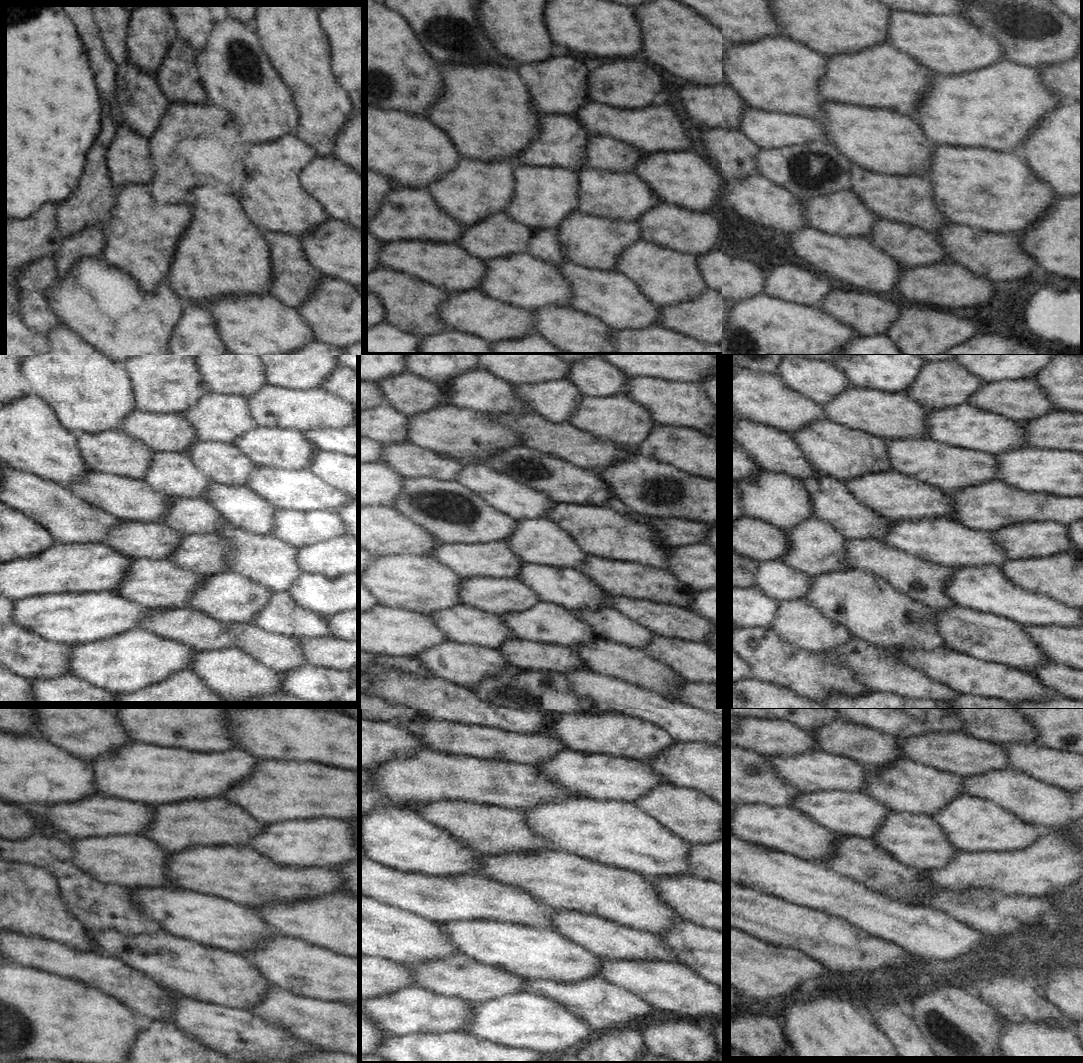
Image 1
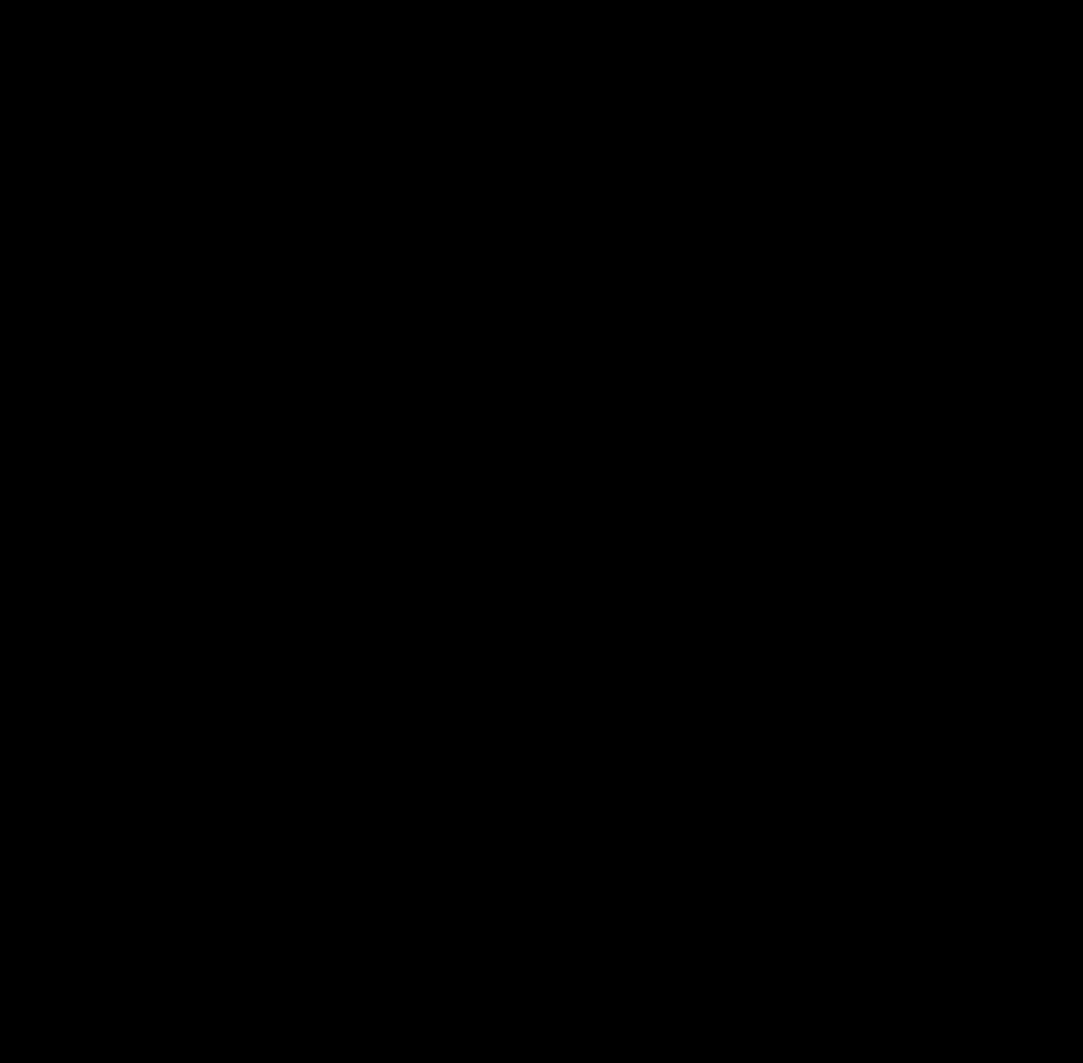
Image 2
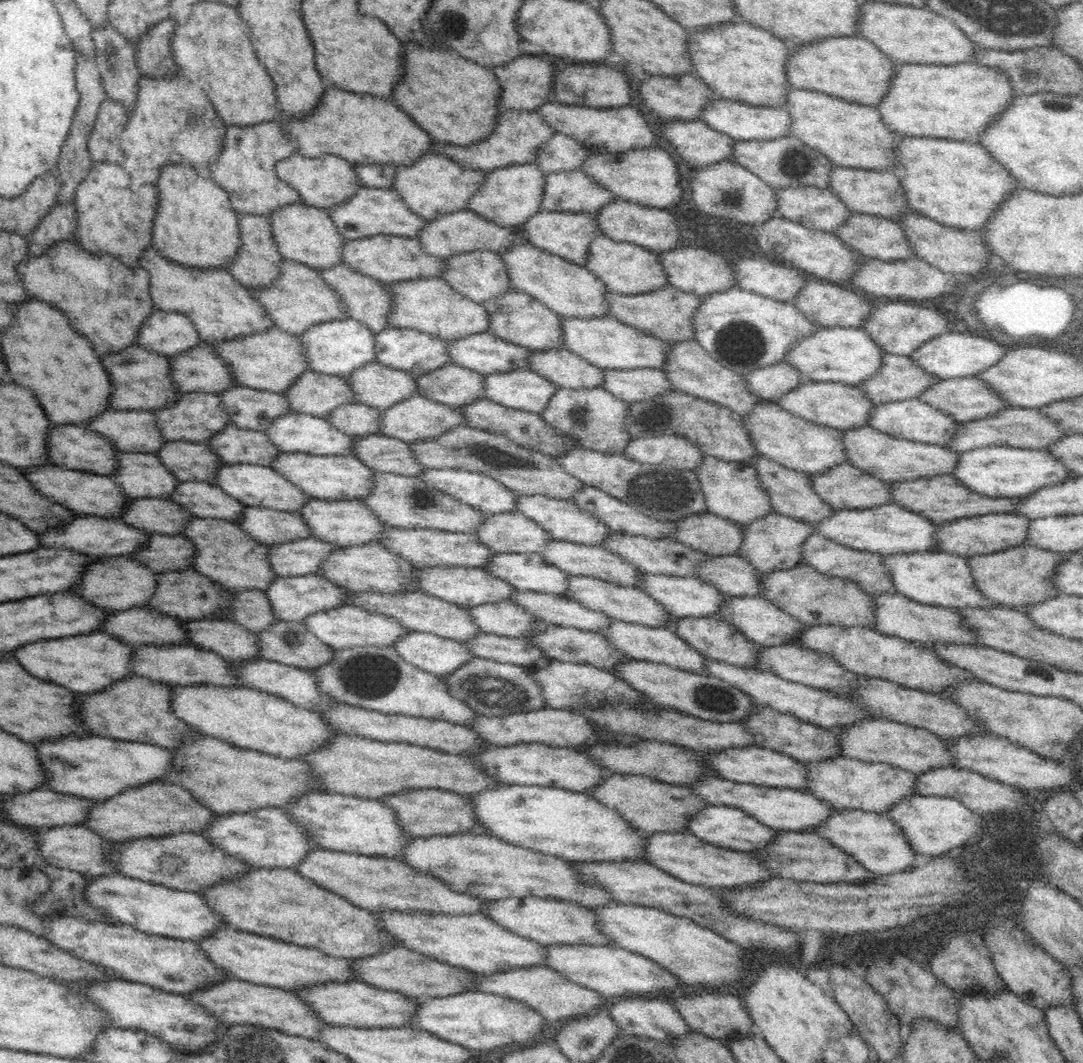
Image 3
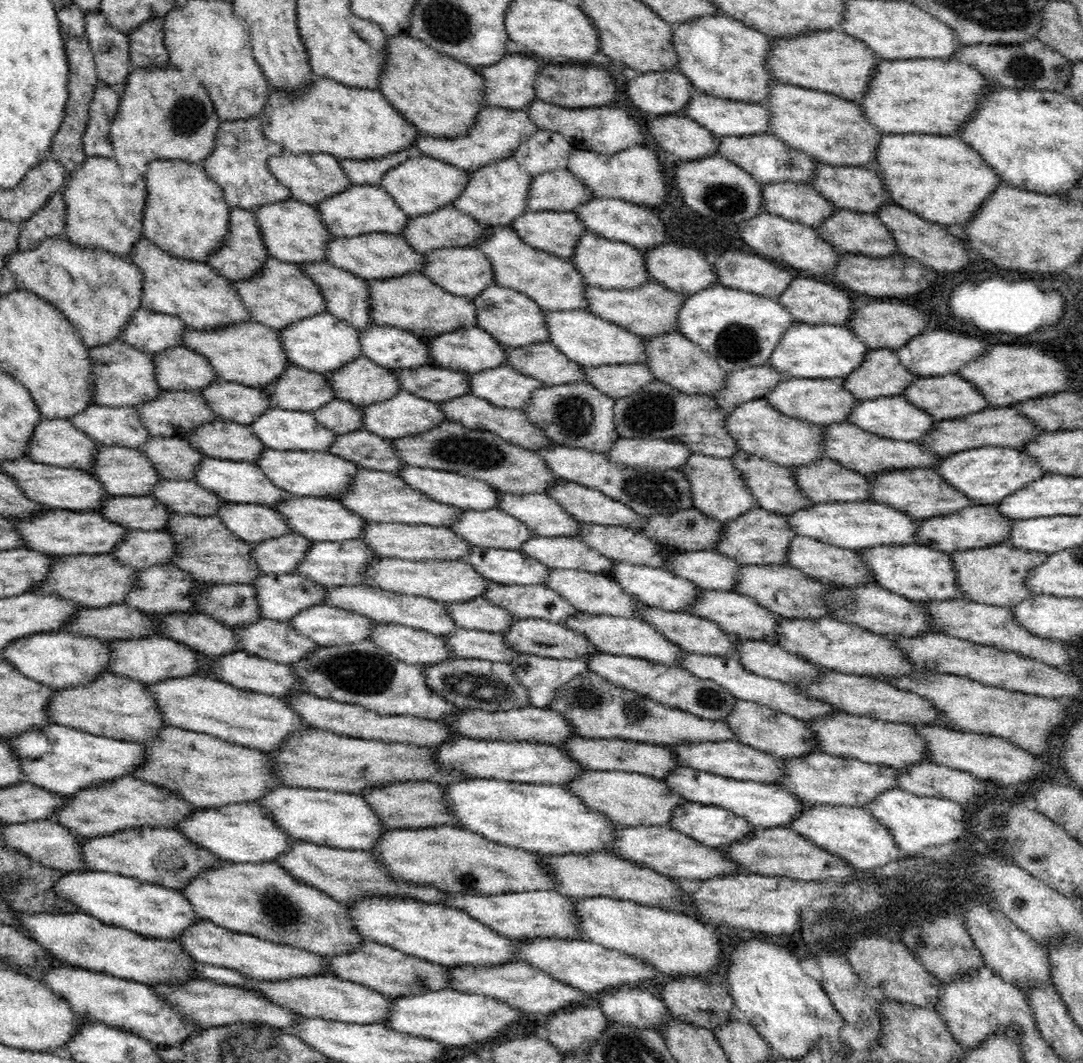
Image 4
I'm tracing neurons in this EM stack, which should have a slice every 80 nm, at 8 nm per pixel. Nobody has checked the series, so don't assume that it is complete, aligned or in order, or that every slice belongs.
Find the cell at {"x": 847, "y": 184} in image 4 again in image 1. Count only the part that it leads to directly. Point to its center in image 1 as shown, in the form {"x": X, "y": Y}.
{"x": 911, "y": 200}

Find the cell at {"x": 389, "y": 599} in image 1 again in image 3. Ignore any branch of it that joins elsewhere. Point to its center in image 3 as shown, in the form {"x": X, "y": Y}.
{"x": 366, "y": 568}

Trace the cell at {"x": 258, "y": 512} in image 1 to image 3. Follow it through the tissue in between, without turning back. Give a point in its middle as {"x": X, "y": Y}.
{"x": 203, "y": 500}

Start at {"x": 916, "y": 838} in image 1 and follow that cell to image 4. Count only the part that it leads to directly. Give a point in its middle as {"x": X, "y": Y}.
{"x": 852, "y": 832}

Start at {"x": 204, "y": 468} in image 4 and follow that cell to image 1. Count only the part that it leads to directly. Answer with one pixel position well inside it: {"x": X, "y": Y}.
{"x": 300, "y": 490}

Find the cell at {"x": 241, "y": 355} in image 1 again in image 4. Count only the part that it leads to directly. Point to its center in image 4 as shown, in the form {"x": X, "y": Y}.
{"x": 181, "y": 369}

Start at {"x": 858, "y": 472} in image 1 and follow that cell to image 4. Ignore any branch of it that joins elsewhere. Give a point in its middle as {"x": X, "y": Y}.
{"x": 760, "y": 430}

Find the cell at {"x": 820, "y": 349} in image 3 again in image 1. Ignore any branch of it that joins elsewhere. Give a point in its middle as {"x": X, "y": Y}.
{"x": 885, "y": 362}

